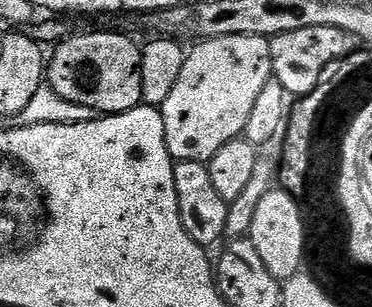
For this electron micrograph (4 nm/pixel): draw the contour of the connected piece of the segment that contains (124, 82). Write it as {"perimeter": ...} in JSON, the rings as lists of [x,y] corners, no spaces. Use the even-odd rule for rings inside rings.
{"perimeter":[[[76,32],[74,37],[66,37],[54,46],[55,54],[50,54],[45,65],[45,81],[62,99],[70,103],[91,107],[101,115],[124,113],[136,109],[141,104],[141,55],[140,42],[130,41],[123,33],[83,33]]]}

